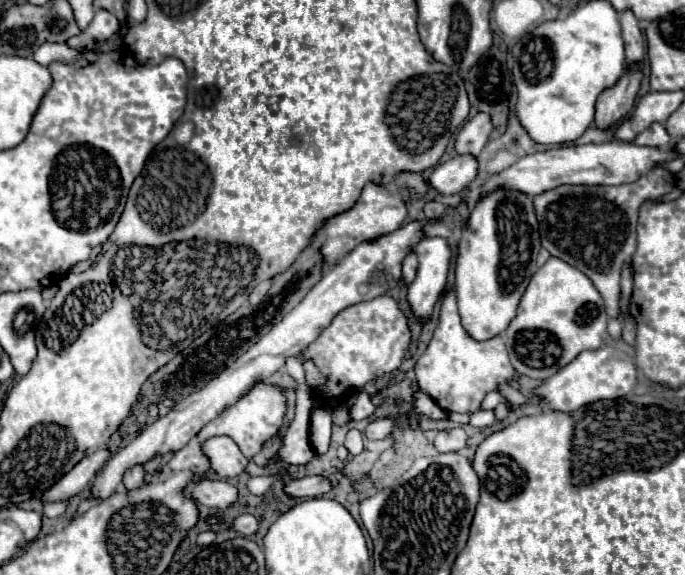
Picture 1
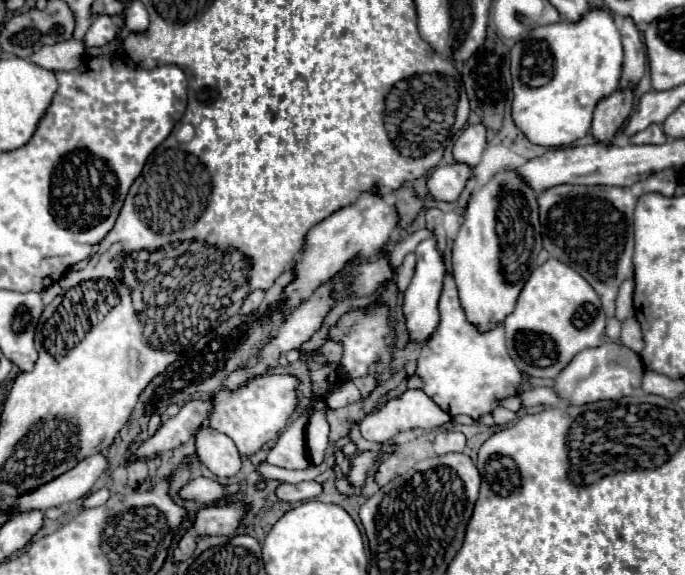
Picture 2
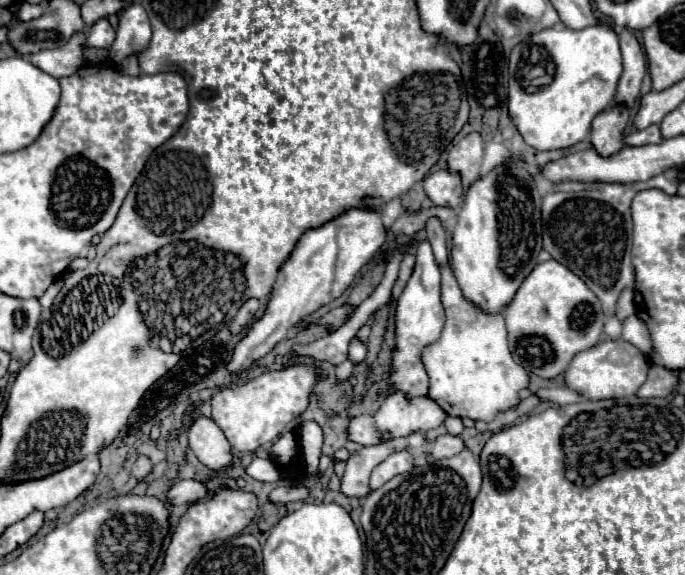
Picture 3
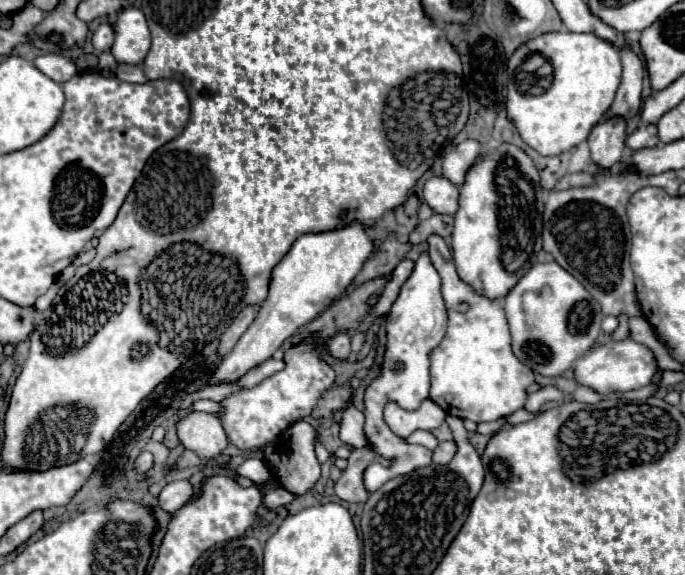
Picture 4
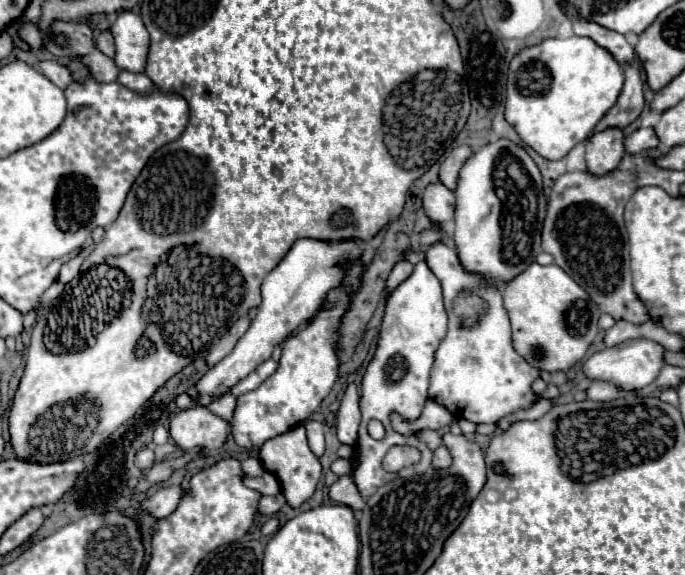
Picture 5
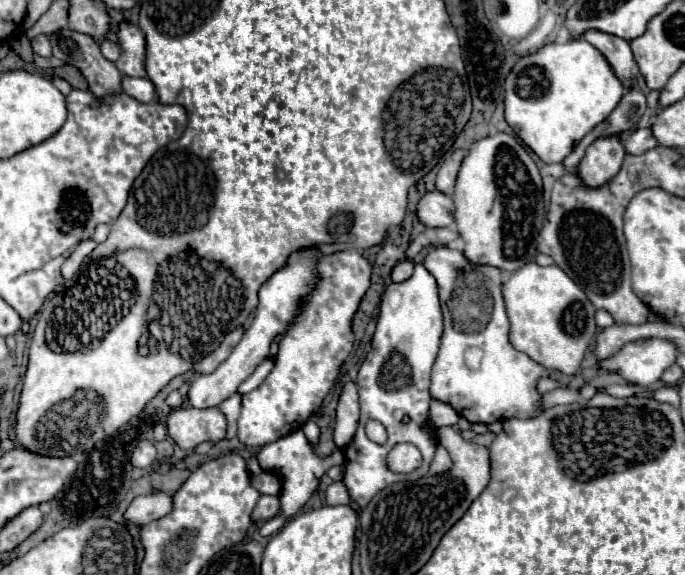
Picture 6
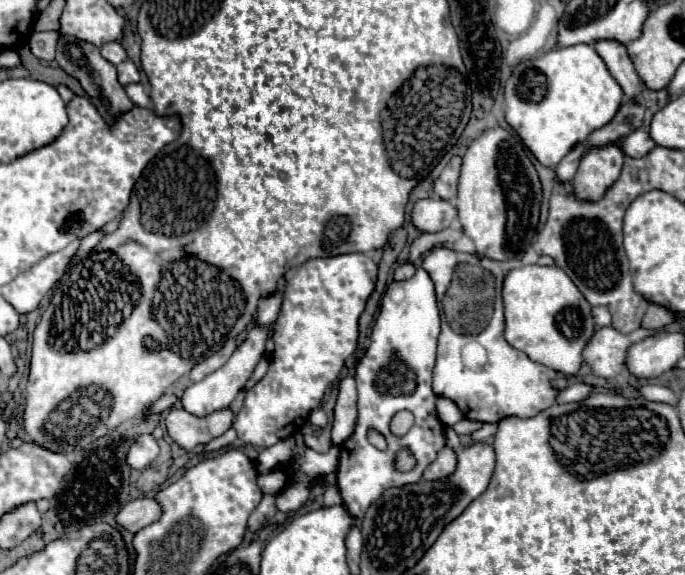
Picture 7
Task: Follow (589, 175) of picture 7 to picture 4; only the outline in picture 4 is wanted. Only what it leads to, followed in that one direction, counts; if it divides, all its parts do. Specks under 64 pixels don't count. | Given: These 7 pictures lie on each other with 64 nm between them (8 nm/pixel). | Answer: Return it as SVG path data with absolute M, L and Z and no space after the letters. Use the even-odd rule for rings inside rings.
M612 116L598 122L588 136L592 160L596 160L600 168L610 168L612 164L616 164L616 160L620 160L620 156L624 156L624 140L626 140L624 118Z

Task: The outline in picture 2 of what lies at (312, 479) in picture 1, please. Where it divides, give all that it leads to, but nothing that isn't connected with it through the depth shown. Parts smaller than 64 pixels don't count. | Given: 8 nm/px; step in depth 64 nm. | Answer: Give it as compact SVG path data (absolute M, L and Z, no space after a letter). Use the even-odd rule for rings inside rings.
M282 482L276 490L278 498L280 500L286 500L286 502L304 502L304 500L312 500L312 498L318 498L322 494L322 484L320 482L298 482L298 484L288 484L288 482Z

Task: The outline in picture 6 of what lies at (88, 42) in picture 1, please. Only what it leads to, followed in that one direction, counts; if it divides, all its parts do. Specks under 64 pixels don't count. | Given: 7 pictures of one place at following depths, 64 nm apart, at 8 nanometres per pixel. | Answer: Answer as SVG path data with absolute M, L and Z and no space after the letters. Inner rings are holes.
M106 38L100 42L100 50L102 50L102 54L104 54L108 60L112 60L112 62L116 62L118 56L120 56L118 44L112 42L112 40L106 40Z

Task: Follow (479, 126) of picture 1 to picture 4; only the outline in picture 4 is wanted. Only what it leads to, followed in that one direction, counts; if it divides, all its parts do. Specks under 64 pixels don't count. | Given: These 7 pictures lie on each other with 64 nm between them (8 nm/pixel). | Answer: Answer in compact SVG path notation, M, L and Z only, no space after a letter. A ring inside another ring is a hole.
M464 140L460 144L456 144L446 156L444 156L444 176L448 176L448 180L452 180L456 186L464 184L464 178L468 174L468 170L480 160L482 156L482 146L478 140Z

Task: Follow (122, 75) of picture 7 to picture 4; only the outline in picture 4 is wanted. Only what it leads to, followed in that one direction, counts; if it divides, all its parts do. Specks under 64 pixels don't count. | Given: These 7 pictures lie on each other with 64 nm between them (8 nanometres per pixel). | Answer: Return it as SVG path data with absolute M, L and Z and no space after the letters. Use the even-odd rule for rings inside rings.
M126 8L124 12L120 12L120 18L114 26L114 34L116 40L110 52L116 62L142 64L150 48L150 30L144 12L140 8Z

